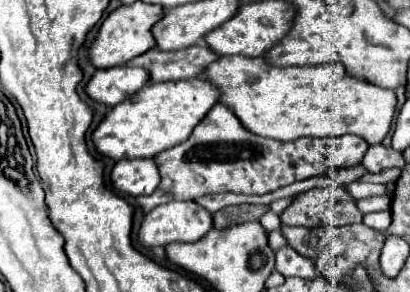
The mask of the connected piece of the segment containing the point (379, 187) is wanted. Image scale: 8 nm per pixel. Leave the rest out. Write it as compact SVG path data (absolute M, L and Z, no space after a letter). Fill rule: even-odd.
M361 180L345 186L345 190L351 192L357 200L371 198L371 196L387 196L389 194L387 186L383 186L383 184L367 184L367 182L361 182Z

